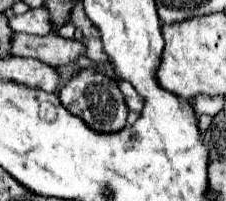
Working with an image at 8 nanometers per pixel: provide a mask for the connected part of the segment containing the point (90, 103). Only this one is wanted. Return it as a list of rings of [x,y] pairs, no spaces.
[[[83,69],[77,77],[65,83],[59,91],[59,99],[73,115],[81,117],[95,131],[117,131],[123,129],[127,123],[127,107],[117,87],[117,81],[93,69]]]

